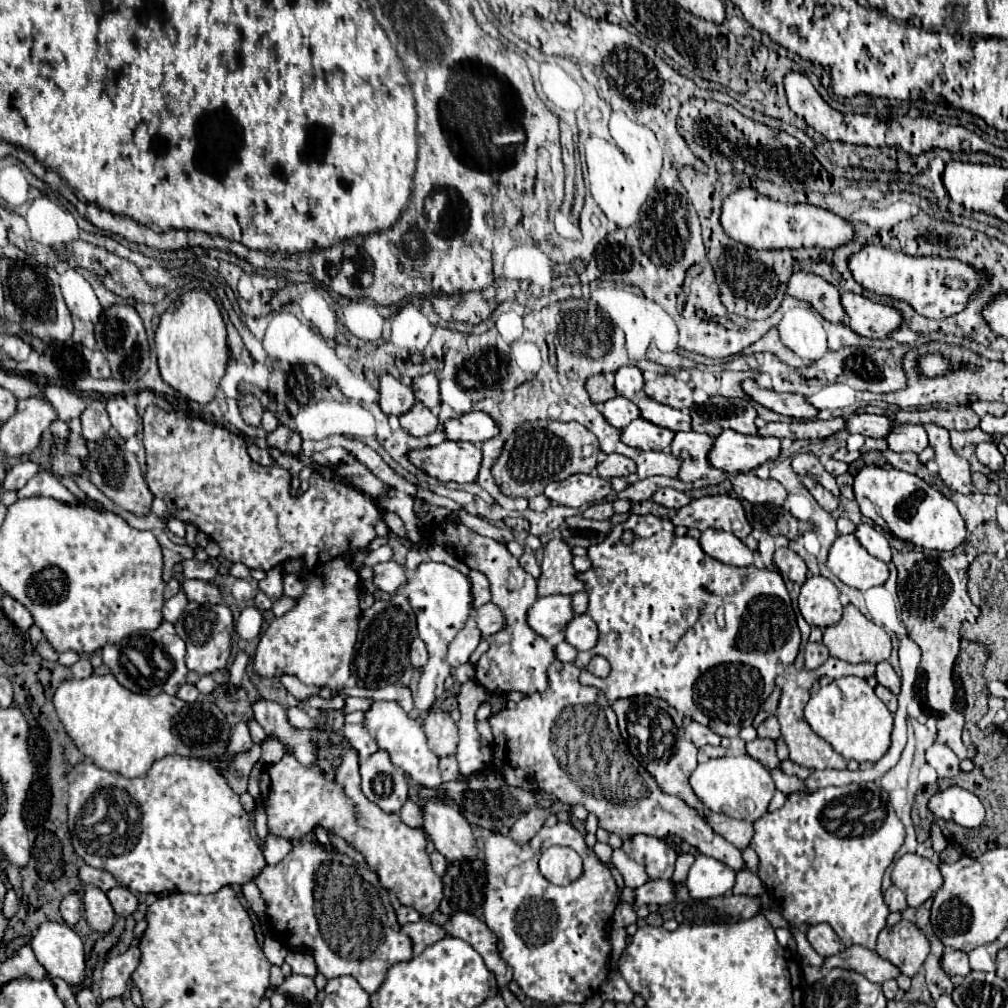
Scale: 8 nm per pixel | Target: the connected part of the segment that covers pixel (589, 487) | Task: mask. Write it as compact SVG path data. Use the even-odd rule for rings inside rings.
M571 475L565 481L549 483L543 495L555 503L565 507L581 507L587 503L599 503L603 497L611 493L611 483L607 479L599 479L597 475Z

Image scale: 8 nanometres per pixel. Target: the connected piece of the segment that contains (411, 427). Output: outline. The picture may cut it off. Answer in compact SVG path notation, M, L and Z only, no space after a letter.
M417 401L407 413L403 413L399 417L399 423L411 435L423 437L423 435L429 435L431 431L435 431L435 427L437 427L439 421L437 421L437 417L423 403Z

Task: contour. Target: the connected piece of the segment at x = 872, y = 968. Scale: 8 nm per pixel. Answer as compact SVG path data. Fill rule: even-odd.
M849 947L833 957L827 957L823 963L823 971L831 971L835 967L847 967L851 971L859 971L873 983L885 983L889 979L897 979L901 975L899 967L879 957L875 951L865 947Z

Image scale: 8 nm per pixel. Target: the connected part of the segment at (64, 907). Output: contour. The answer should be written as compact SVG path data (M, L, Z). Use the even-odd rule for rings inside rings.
M67 895L67 897L61 901L59 913L61 913L63 921L65 921L69 927L75 927L75 923L77 923L79 917L81 917L81 909L83 909L81 897L79 897L79 895Z

